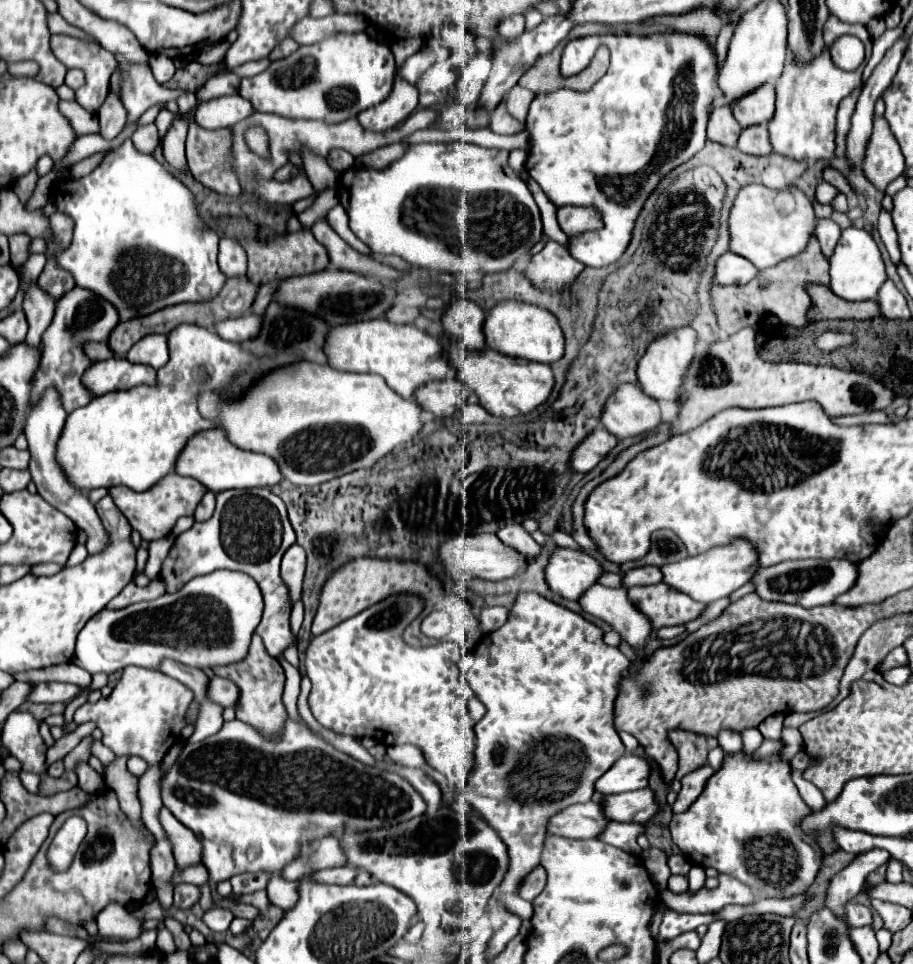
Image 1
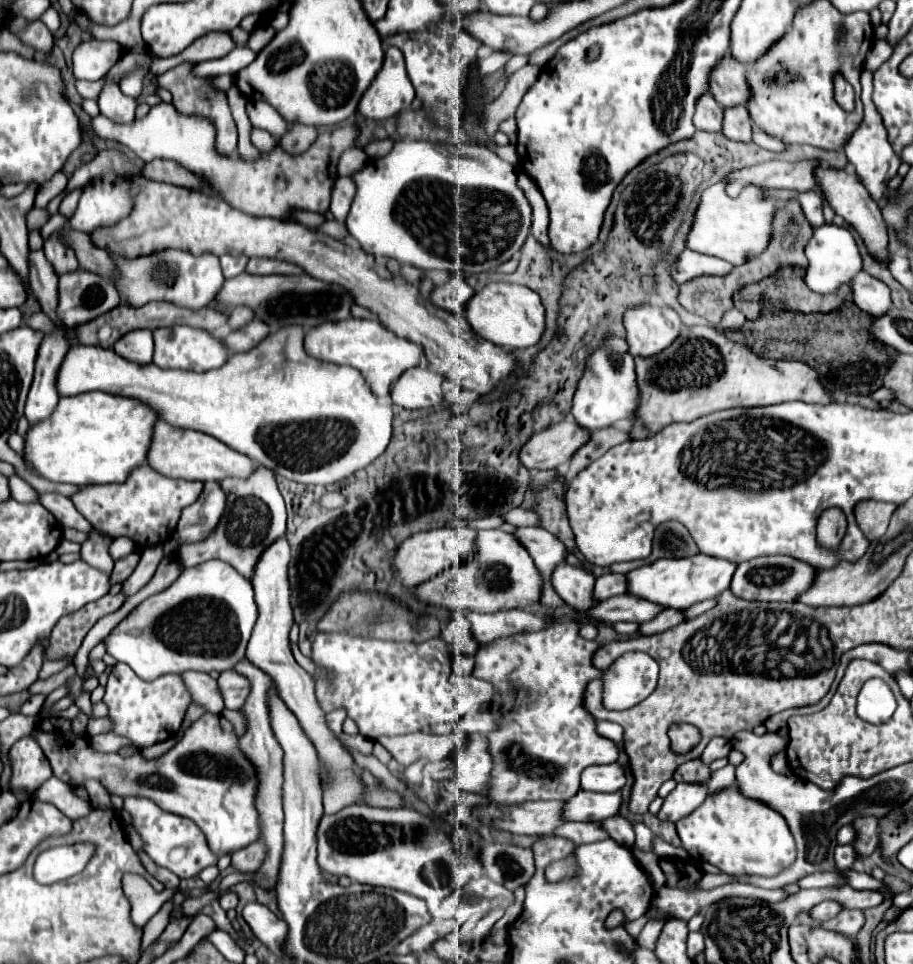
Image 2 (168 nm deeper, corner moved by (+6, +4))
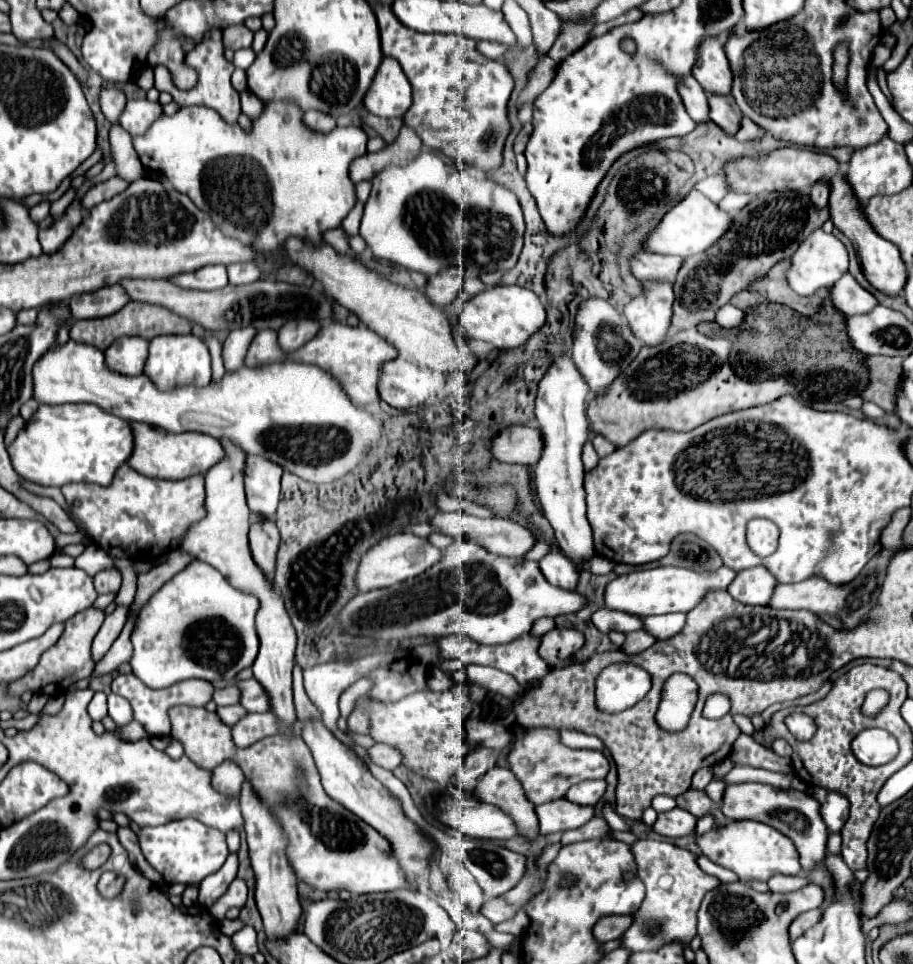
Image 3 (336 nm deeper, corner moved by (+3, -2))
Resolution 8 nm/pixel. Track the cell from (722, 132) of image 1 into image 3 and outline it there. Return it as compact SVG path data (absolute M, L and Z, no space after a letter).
M693 76L681 78L681 86L677 86L677 90L681 90L683 106L695 122L709 120L709 106L707 106L705 90L701 90L701 86L697 84Z

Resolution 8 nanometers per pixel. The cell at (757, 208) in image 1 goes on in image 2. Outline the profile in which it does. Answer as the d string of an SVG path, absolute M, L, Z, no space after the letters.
M724 180L702 192L702 202L698 206L694 226L686 246L690 250L718 256L732 262L734 266L740 266L746 260L760 256L768 248L772 236L772 222L778 208L774 198L762 196L764 194L762 186L748 184L742 188L742 192L736 198L730 198L726 194L728 184L730 180Z

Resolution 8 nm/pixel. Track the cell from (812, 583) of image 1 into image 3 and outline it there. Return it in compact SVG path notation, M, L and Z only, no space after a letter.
M757 566L757 568L737 572L737 576L729 584L727 592L735 600L739 600L741 604L751 604L751 606L761 604L761 606L765 606L771 598L775 584L777 584L775 578L763 566Z

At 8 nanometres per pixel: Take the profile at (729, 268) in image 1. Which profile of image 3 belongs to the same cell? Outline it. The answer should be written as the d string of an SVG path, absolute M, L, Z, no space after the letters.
M639 252L629 260L631 274L641 280L675 280L683 260L677 256L661 256L651 252Z

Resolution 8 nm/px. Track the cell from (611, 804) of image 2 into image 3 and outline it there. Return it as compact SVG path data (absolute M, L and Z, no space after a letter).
M565 798L545 802L537 806L535 812L541 824L541 834L553 834L553 832L565 832L571 828L579 828L595 816L591 806L579 806Z

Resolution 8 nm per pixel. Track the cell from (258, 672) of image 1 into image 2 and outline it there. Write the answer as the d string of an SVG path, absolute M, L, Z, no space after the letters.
M248 658L240 660L234 670L242 676L246 676L250 680L250 694L246 698L246 704L242 706L242 716L246 718L246 732L240 736L240 750L250 758L252 764L256 764L258 770L258 778L260 778L260 786L258 786L258 798L256 798L256 808L260 812L260 820L262 820L262 840L268 846L268 858L264 862L264 866L258 870L258 880L256 884L264 886L264 888L274 888L276 884L276 876L278 876L278 864L280 864L280 854L284 848L284 838L282 838L282 822L284 822L284 814L282 814L282 770L284 770L284 752L272 732L272 724L270 724L270 706L268 706L268 692L272 688L272 680L270 676L266 676L266 672L262 672L258 666L254 666Z

